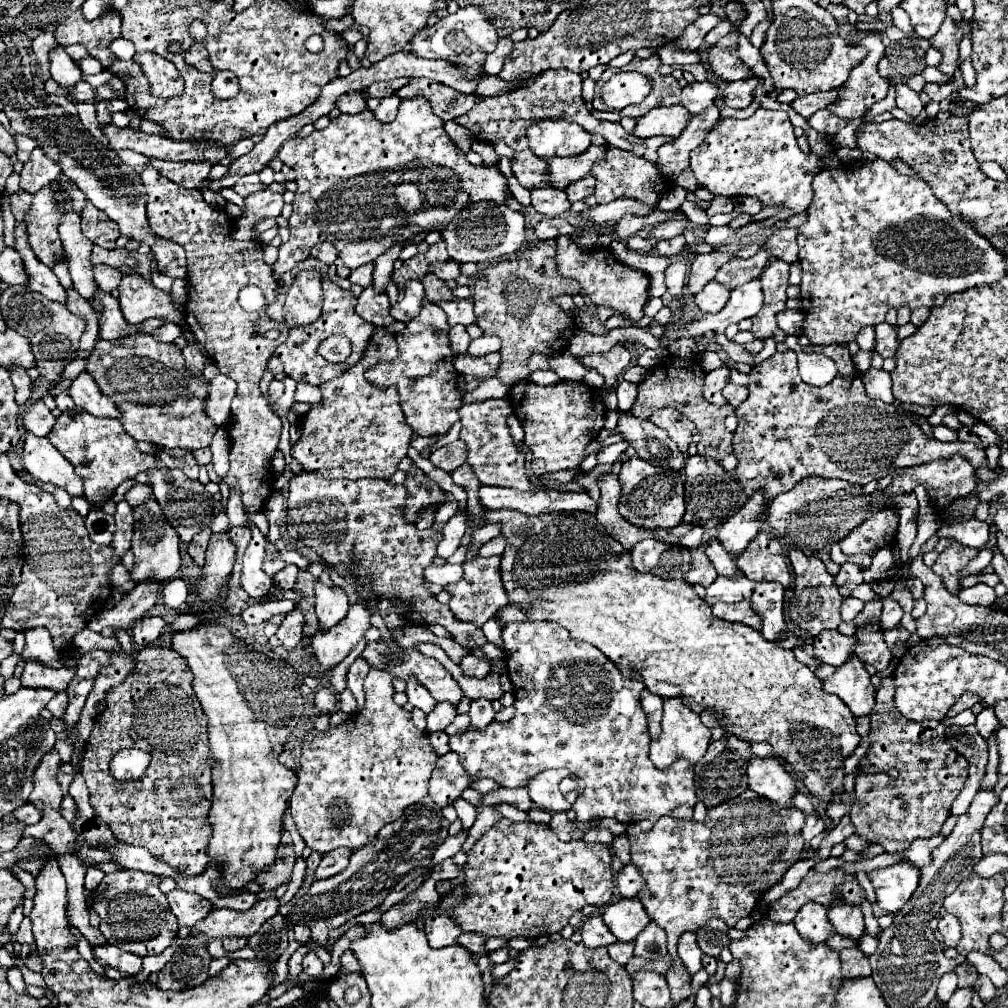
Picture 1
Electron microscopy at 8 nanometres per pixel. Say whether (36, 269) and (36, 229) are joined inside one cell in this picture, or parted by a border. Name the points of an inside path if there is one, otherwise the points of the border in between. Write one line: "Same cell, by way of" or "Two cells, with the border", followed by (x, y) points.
Two cells, with the border (24, 227), (26, 228), (26, 236), (34, 256), (41, 263), (47, 265), (49, 269), (53, 270)

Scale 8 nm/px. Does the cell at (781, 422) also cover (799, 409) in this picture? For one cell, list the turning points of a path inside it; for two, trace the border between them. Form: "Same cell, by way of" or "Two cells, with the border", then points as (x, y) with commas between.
Same cell, by way of (790, 418)

